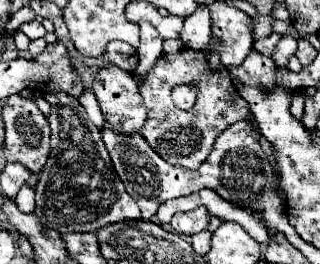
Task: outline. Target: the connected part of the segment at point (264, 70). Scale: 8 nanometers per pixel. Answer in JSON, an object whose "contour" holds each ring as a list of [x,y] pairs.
{"contour":[[[251,49],[247,59],[237,69],[231,71],[231,77],[233,79],[241,77],[243,85],[247,85],[247,87],[275,91],[277,85],[273,81],[273,69],[275,69],[275,61],[271,57],[265,57],[259,51]]]}

